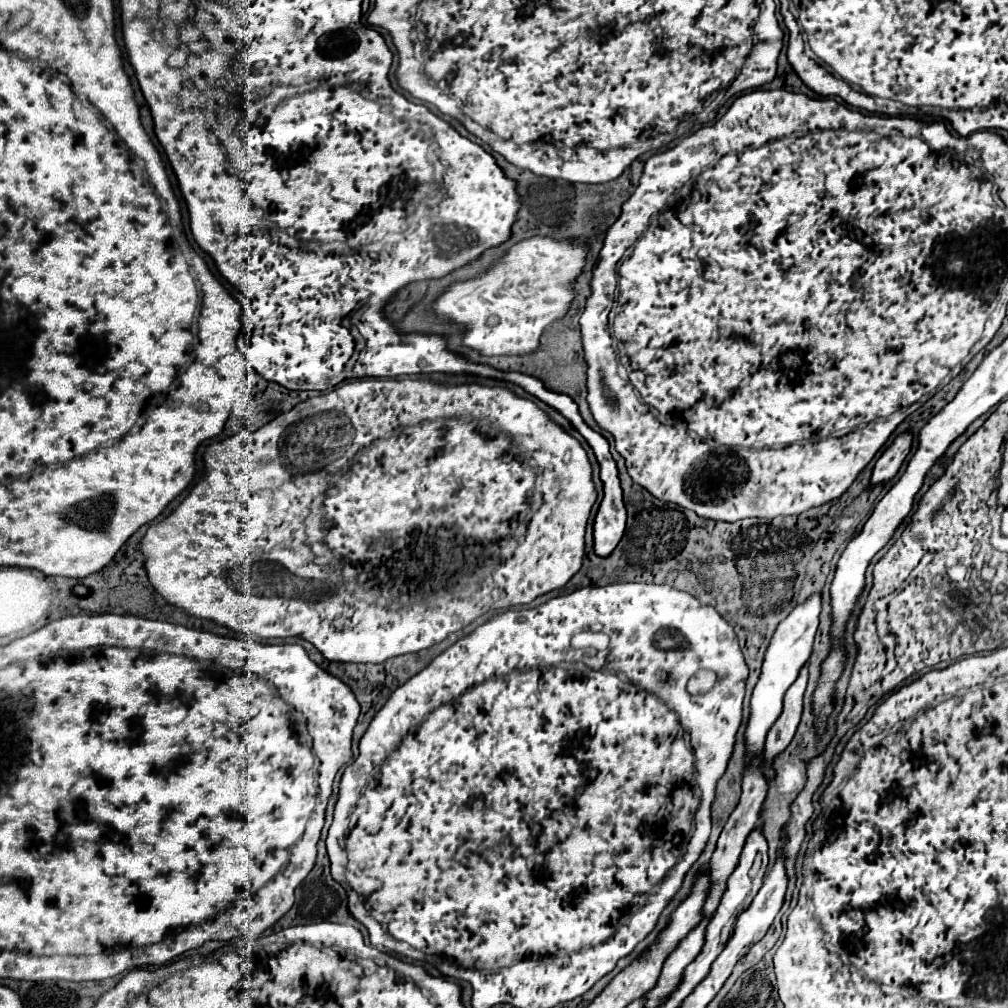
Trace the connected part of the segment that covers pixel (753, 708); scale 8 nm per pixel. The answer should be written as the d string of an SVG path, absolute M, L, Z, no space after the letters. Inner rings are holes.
M820 593L810 595L804 603L794 607L794 611L778 625L778 629L774 631L774 635L770 639L770 645L764 655L760 679L758 679L758 683L752 691L752 699L750 699L750 717L748 717L748 725L746 725L746 733L744 733L746 761L752 761L754 757L758 757L758 753L762 753L764 739L766 739L770 727L774 725L774 721L778 719L778 715L782 713L784 693L796 681L798 673L802 671L802 667L808 663L808 659L812 655L812 643L814 643L814 635L818 629L820 603L822 603Z

